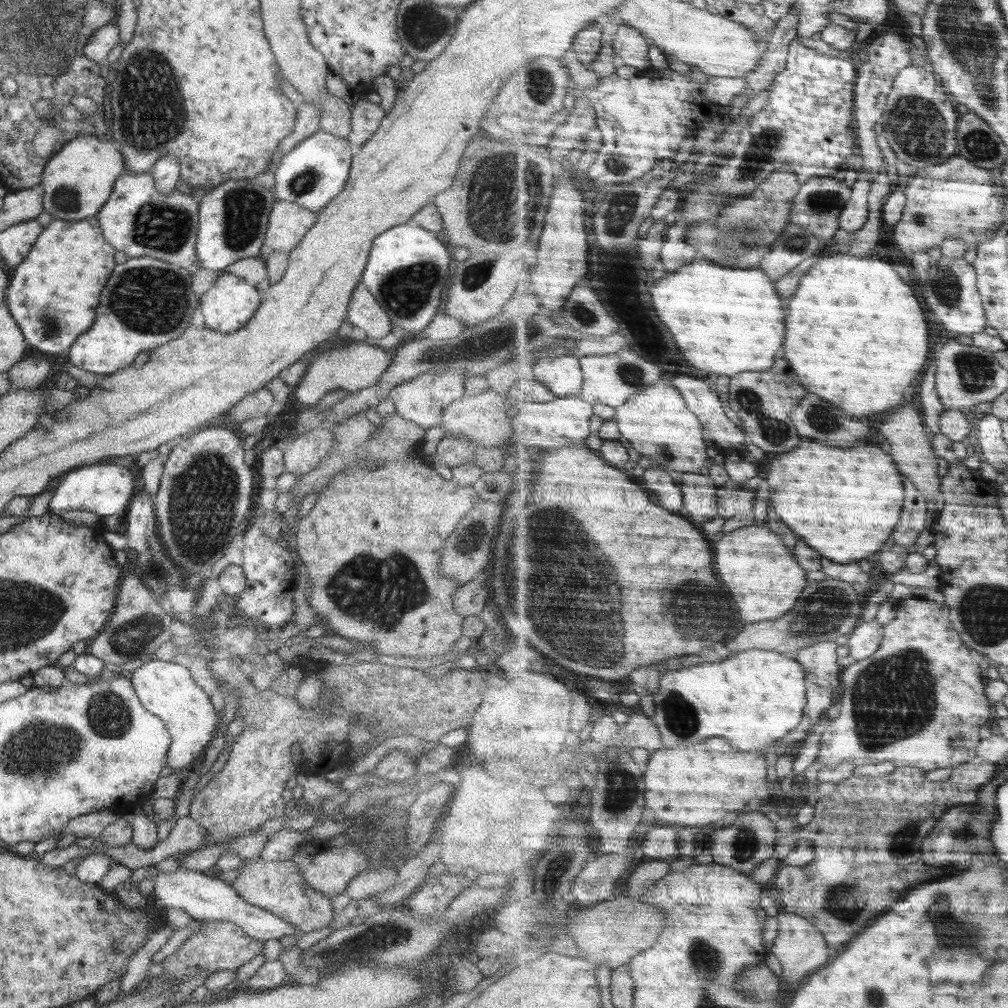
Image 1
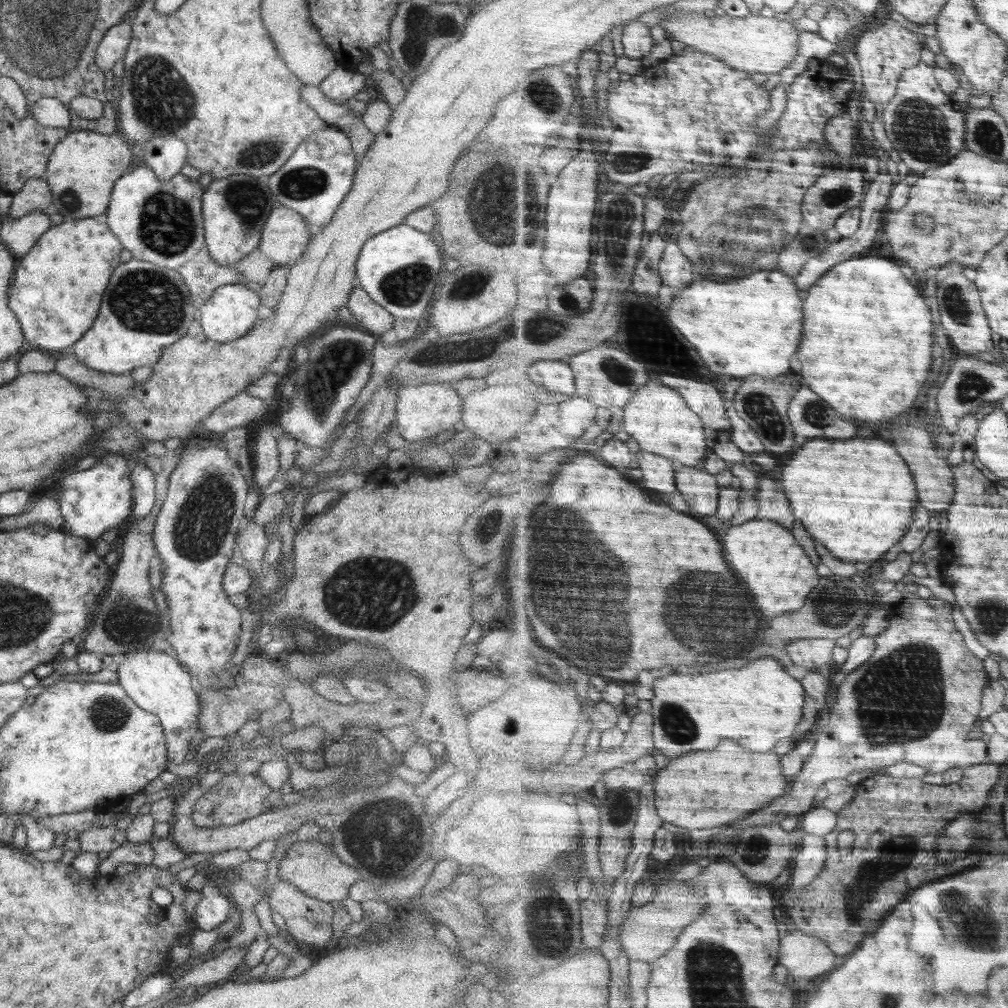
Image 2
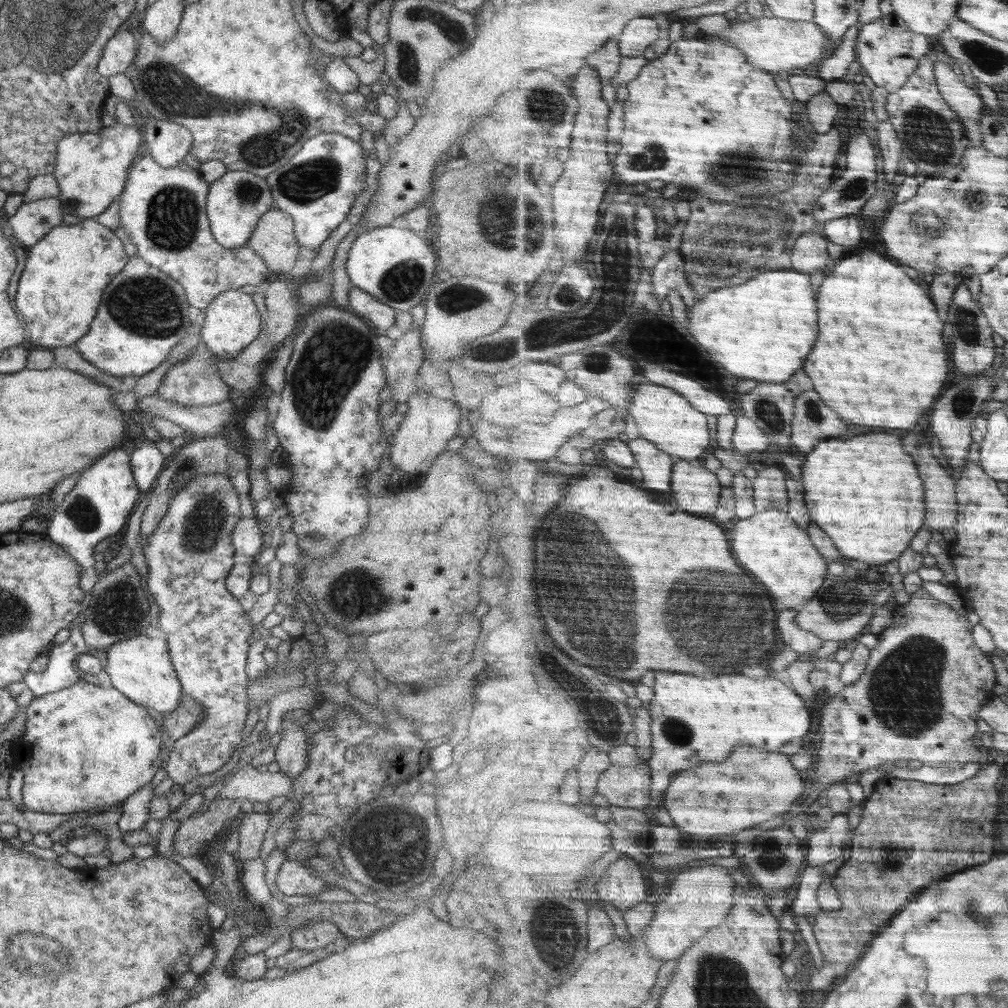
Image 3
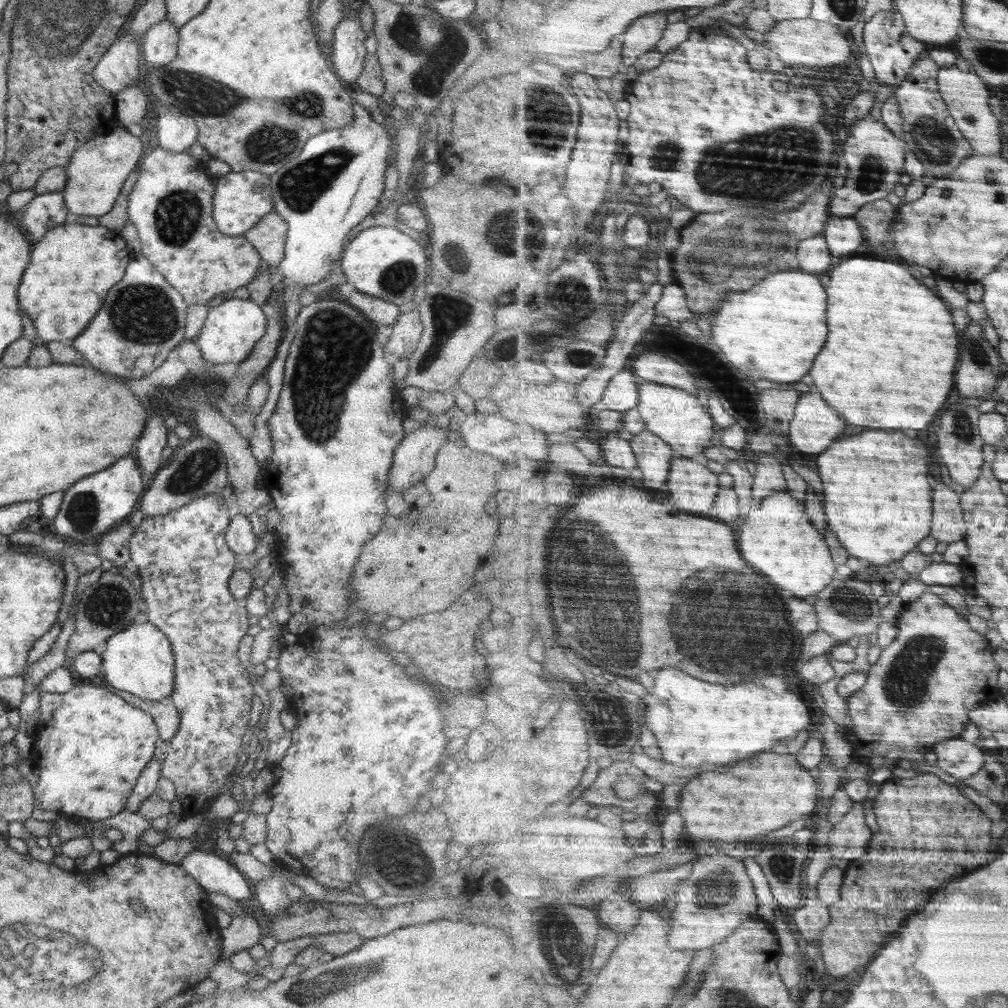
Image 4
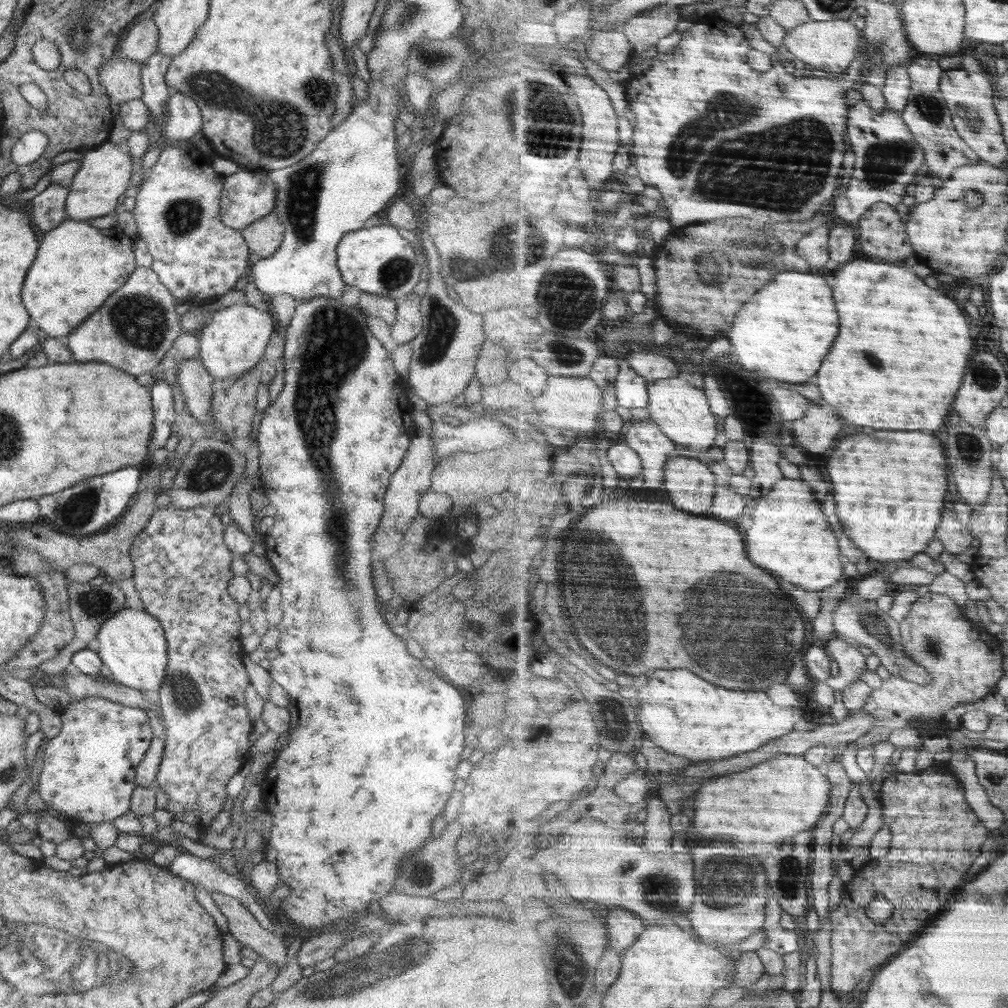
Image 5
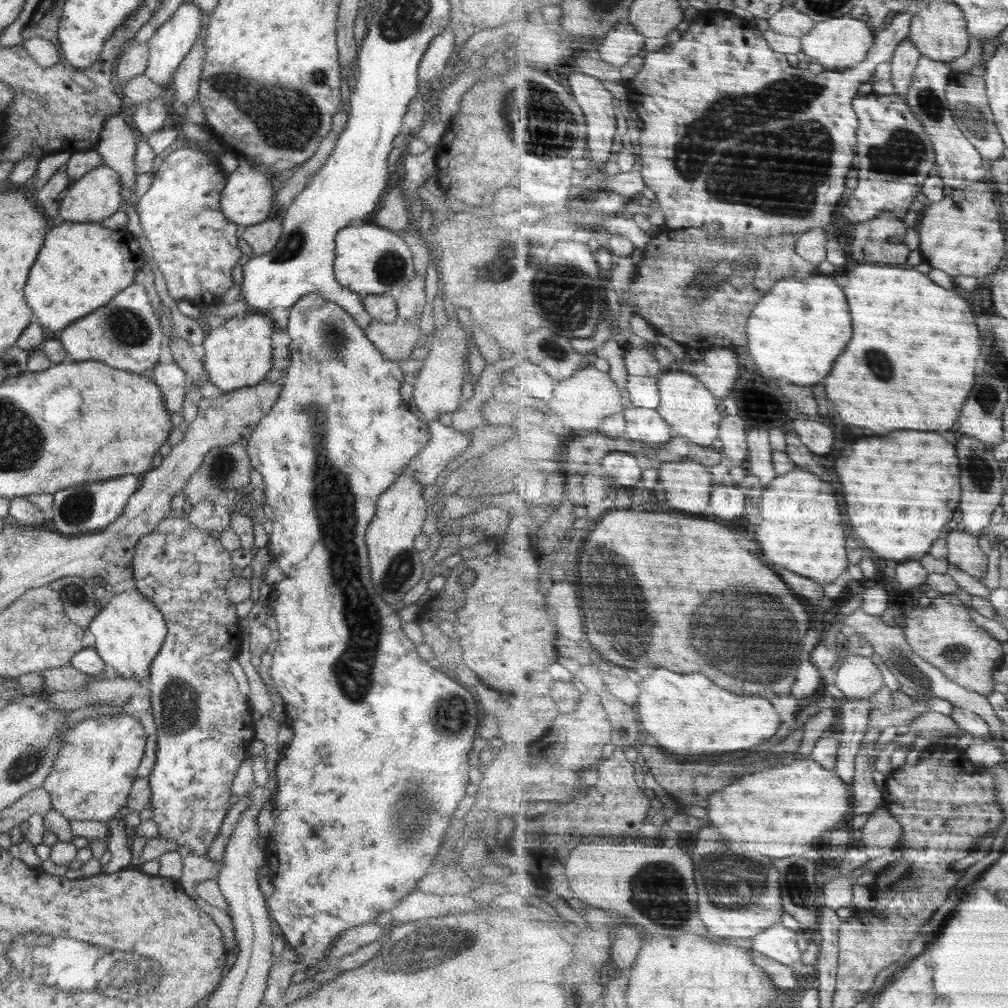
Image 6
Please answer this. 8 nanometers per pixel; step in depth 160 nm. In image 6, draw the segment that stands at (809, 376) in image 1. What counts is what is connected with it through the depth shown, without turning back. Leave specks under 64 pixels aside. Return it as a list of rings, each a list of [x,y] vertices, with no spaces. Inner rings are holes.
[[[862,264],[848,278],[846,294],[850,294],[850,306],[854,306],[856,334],[850,350],[842,354],[834,374],[826,380],[828,394],[836,402],[842,418],[850,424],[872,428],[878,434],[906,428],[952,430],[976,386],[976,368],[982,356],[980,328],[970,302],[912,266]]]

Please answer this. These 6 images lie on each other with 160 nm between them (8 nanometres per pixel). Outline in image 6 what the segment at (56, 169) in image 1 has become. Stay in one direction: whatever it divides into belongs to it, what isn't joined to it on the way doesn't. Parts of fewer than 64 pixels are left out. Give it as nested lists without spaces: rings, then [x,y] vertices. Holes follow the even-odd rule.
[[[101,164],[88,171],[82,178],[73,181],[71,187],[61,197],[59,216],[64,218],[64,221],[100,224],[120,209],[121,202],[119,174],[113,168]]]

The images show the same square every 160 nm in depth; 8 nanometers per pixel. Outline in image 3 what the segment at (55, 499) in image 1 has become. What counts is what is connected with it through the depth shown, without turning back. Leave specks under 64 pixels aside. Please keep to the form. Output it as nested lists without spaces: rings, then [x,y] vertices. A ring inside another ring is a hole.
[[[112,450],[94,466],[84,470],[74,490],[70,490],[64,501],[57,505],[45,532],[81,566],[79,585],[86,594],[100,577],[94,569],[94,546],[108,536],[114,536],[126,524],[126,518],[131,516],[143,497],[137,487],[130,459],[124,450]]]

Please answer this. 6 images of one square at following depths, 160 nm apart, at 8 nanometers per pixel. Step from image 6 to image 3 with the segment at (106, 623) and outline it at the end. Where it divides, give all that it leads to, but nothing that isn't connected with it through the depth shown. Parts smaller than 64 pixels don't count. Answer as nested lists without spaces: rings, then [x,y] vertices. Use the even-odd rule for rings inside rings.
[[[141,634],[115,642],[109,646],[104,669],[109,674],[114,689],[125,698],[144,708],[152,708],[163,716],[174,714],[182,702],[182,685],[170,660],[167,642],[152,634]]]

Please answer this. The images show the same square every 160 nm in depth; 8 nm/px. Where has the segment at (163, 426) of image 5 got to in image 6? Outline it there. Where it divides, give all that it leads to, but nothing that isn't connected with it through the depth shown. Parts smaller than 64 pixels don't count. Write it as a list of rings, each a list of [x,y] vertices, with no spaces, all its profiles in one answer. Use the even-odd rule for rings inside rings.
[[[160,364],[154,367],[154,382],[162,388],[166,398],[166,410],[170,412],[174,425],[178,427],[183,419],[182,402],[188,383],[186,373],[178,364]]]

